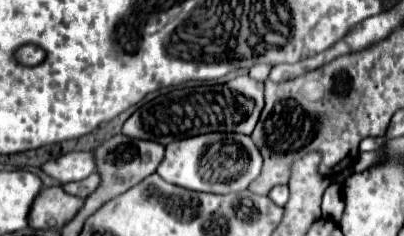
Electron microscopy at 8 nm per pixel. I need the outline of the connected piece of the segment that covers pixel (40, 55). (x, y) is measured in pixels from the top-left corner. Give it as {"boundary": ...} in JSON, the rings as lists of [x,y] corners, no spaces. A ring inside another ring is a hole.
{"boundary":[[[27,44],[27,46],[21,46],[17,50],[17,60],[25,66],[37,66],[39,62],[43,62],[45,58],[45,52],[39,48],[39,46],[33,46],[33,44]]]}

